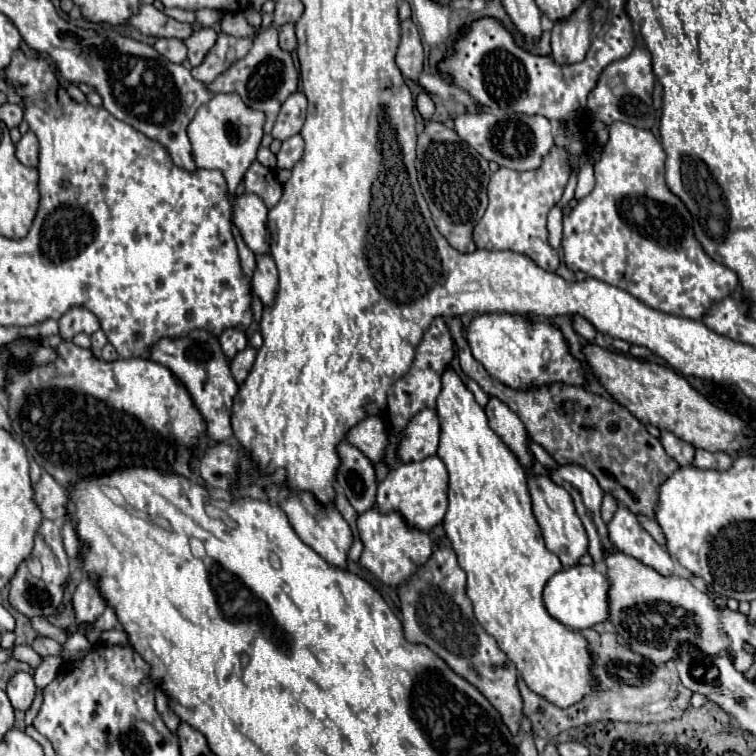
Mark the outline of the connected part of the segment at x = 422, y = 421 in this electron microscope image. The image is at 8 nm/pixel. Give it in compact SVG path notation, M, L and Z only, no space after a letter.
M423 409L405 429L405 441L401 441L401 461L421 461L429 455L437 455L441 437L441 425L435 409Z

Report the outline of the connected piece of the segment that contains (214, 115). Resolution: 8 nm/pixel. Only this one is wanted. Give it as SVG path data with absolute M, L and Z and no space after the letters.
M215 93L197 109L193 121L187 127L197 165L201 169L221 171L231 197L235 197L239 181L257 157L257 149L263 137L263 123L265 113L251 109L237 93Z

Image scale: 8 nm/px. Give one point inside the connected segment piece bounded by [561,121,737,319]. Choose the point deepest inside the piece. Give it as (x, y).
(630, 231)

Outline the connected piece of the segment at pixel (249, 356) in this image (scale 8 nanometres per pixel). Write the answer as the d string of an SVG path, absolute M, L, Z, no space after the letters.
M247 345L243 351L239 351L233 359L229 359L229 367L231 367L231 375L235 379L237 385L241 385L245 381L245 377L249 375L251 367L253 367L253 361L255 361L255 355L257 355L257 349Z

